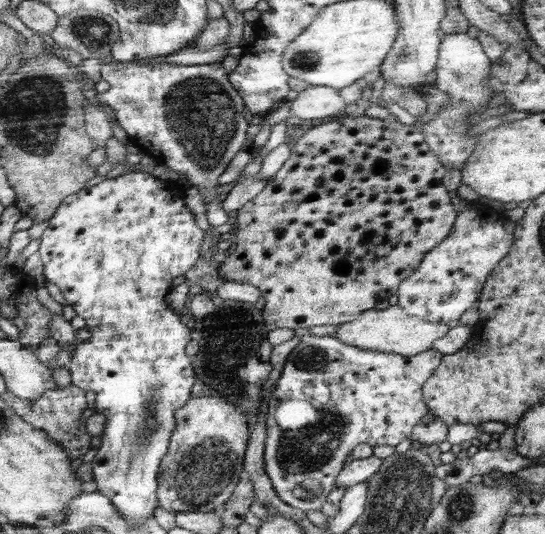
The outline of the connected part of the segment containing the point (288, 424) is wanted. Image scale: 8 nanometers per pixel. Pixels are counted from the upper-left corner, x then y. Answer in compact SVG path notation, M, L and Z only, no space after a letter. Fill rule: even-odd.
M302 333L268 401L264 470L276 494L283 502L305 513L319 511L324 507L328 494L337 487L337 477L344 469L345 459L357 446L369 444L371 447L395 447L409 439L411 429L415 429L421 419L430 414L423 387L436 373L443 357L443 353L435 348L419 355L404 356L393 352L369 351L346 344L333 335Z

